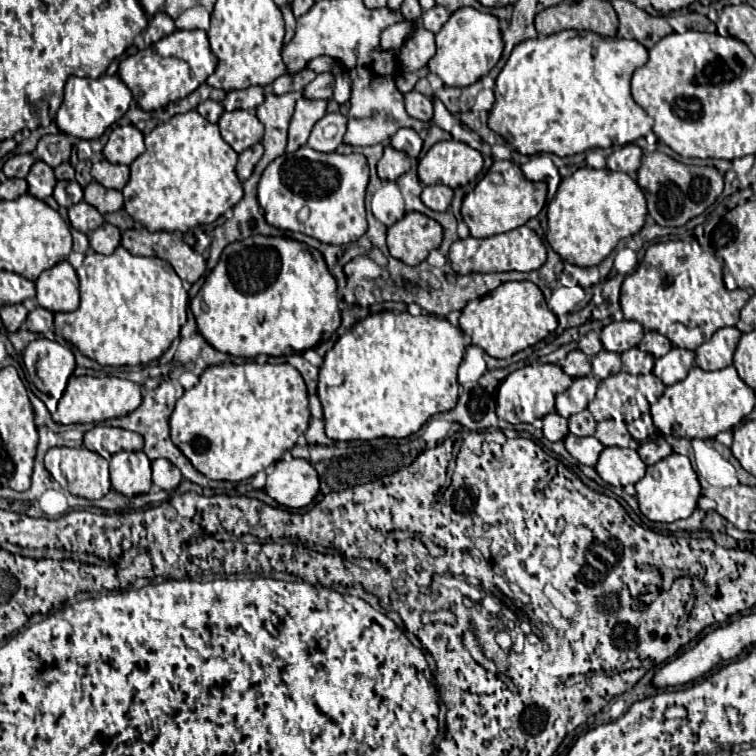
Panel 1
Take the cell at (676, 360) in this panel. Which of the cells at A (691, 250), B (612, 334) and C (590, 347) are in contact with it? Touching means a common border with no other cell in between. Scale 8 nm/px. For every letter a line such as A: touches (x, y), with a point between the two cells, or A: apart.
A: touches (684, 347)
B: apart
C: apart

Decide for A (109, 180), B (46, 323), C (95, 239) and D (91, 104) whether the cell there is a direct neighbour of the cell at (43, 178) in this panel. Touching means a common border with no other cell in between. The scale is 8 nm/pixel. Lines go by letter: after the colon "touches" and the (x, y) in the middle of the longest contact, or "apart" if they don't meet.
A: apart
B: apart
C: apart
D: apart

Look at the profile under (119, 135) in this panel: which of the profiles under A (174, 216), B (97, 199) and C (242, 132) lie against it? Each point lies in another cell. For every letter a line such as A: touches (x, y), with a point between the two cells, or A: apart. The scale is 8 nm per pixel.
A: touches (143, 151)
B: apart
C: apart

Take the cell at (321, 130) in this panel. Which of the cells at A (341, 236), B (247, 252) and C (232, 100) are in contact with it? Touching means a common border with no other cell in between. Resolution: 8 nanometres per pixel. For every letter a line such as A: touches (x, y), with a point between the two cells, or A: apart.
A: touches (320, 151)
B: apart
C: apart

